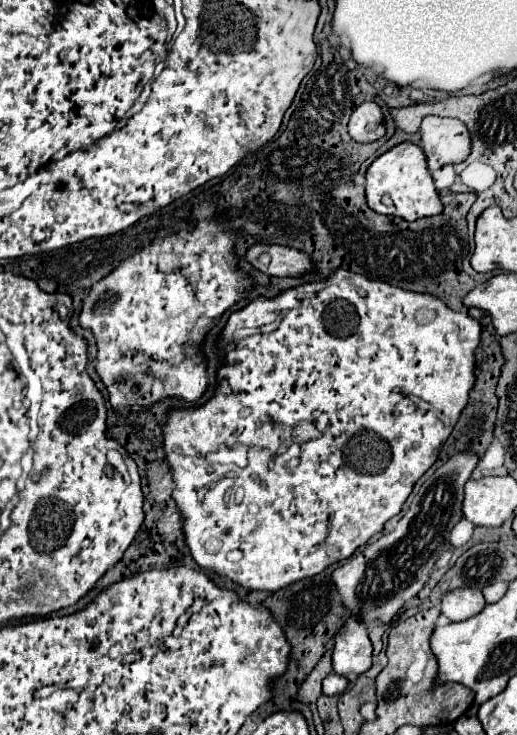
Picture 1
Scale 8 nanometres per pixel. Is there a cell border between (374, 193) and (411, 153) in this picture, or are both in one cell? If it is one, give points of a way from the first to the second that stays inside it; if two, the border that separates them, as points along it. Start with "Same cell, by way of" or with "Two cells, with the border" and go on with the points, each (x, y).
Same cell, by way of (394, 171), (402, 159)

